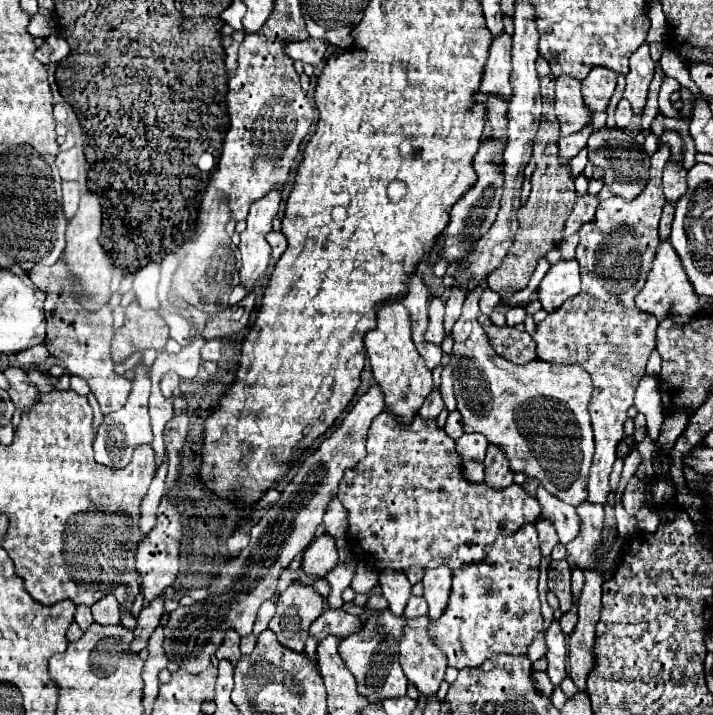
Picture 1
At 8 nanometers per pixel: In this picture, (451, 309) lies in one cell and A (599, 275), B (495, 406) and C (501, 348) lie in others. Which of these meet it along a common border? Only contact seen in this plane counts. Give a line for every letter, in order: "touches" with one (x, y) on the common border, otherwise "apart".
A: apart
B: touches (459, 315)
C: apart

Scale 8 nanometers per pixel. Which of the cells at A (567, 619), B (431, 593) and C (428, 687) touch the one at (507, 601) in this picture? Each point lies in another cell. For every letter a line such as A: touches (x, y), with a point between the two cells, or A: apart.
A: apart
B: touches (447, 599)
C: touches (436, 644)

